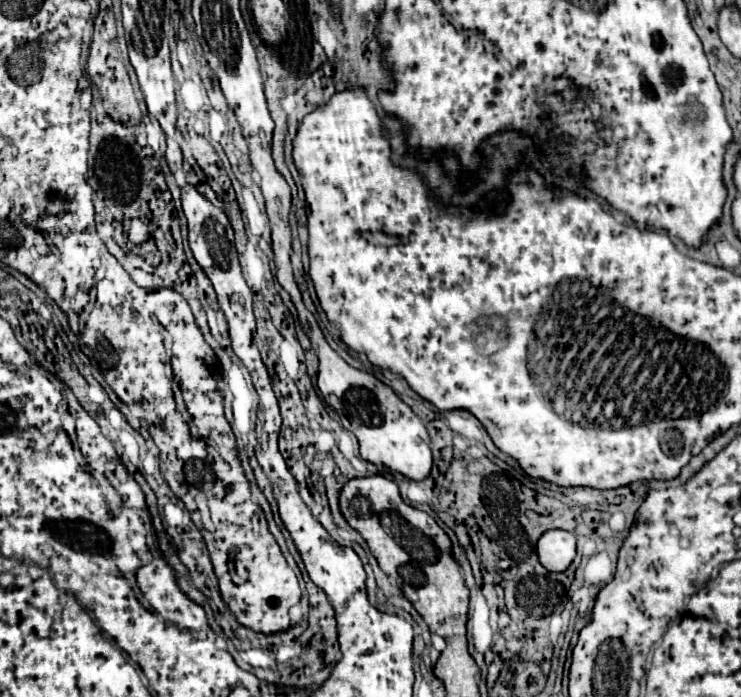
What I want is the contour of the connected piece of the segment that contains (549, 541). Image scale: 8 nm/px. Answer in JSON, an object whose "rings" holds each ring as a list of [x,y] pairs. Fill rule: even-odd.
{"rings":[[[562,529],[546,531],[536,545],[540,565],[548,571],[566,571],[576,555],[576,539]]]}

